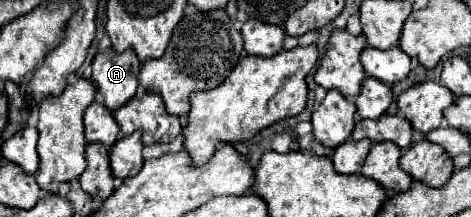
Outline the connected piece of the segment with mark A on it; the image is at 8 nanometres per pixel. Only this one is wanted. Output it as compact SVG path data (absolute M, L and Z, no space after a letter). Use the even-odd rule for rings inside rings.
M111 48L95 54L93 58L93 84L103 96L103 102L109 110L123 106L137 92L137 74L139 58L127 48L125 52L115 52Z

